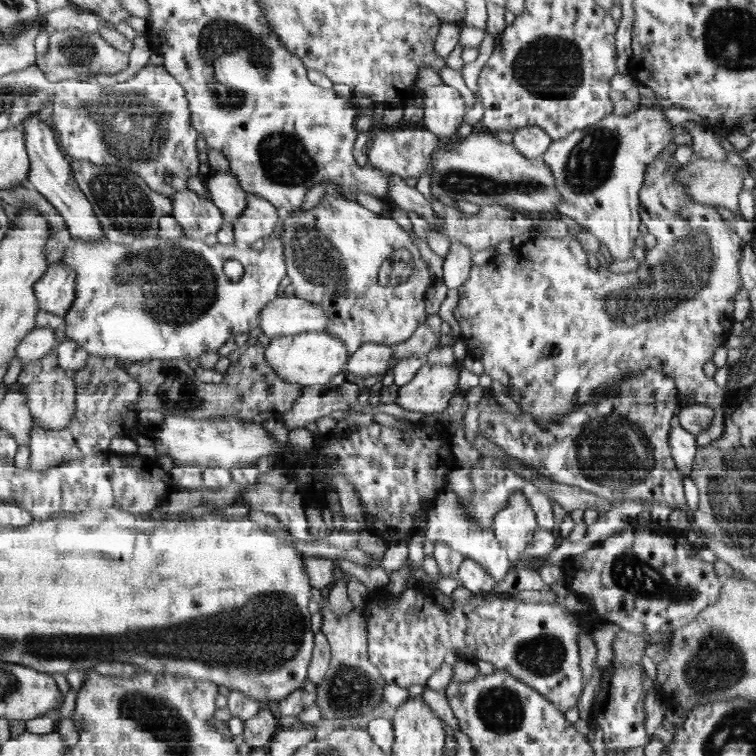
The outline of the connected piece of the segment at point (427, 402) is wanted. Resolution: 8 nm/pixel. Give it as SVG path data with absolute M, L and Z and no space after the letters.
M425 364L413 382L399 390L397 406L407 412L419 412L431 416L447 412L451 398L455 396L459 382L459 368L453 366L431 366Z

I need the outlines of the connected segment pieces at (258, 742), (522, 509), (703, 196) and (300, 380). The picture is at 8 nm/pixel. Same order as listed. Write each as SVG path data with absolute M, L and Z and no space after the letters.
M265 706L261 710L261 714L253 720L245 722L245 732L243 732L243 740L251 750L257 748L271 748L271 742L275 740L277 732L281 730L279 720L273 716L273 712Z
M519 490L517 494L513 494L513 496L509 498L509 506L497 514L493 530L495 530L497 540L501 540L501 544L503 544L505 548L517 550L519 554L523 554L523 552L529 550L529 544L531 544L531 540L533 540L533 534L535 534L535 530L539 530L539 516L537 516L537 512L535 512L535 508L533 508L533 504L531 504L529 492L521 492L521 490Z
M693 158L677 176L693 200L737 212L737 194L743 190L743 176L747 170L747 164L731 166L727 160Z
M307 332L291 338L277 338L265 350L267 362L275 368L275 372L287 380L287 384L297 384L303 390L309 386L327 386L331 384L341 372L347 370L351 360L351 352L347 344L331 334L325 332Z

